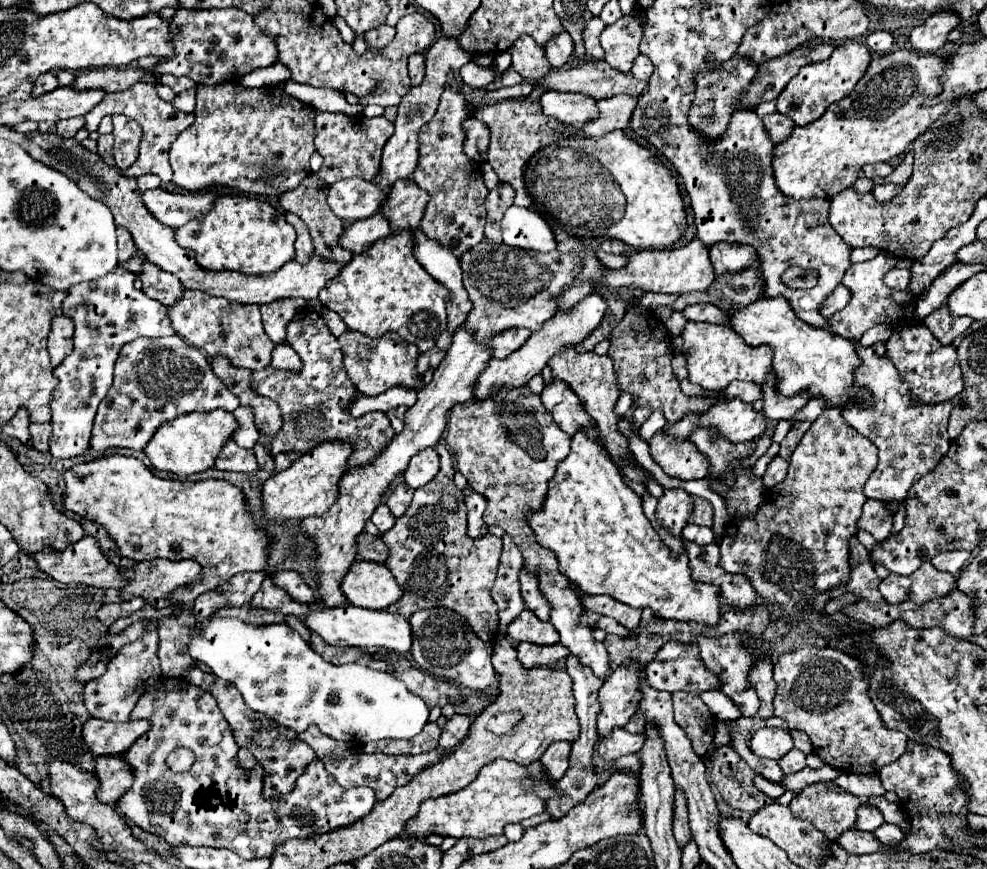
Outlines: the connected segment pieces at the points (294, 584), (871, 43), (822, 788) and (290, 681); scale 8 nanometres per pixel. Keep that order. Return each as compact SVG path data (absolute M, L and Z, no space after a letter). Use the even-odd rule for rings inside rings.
M289 570L273 572L273 582L279 588L283 588L297 602L305 602L305 604L315 604L317 602L313 590L303 582L303 578L297 572L289 572Z
M873 32L867 36L867 46L873 52L889 52L893 46L893 36L889 32Z
M811 784L807 788L803 788L789 804L791 812L795 818L799 820L807 820L811 822L819 832L823 832L827 836L827 840L835 842L837 836L841 836L841 832L849 830L855 826L857 820L857 808L861 806L861 800L849 792L845 792L843 788L835 786L835 784Z
M207 618L195 624L189 642L189 654L195 660L205 662L215 676L231 682L237 690L241 690L245 704L251 710L261 712L267 718L273 718L275 722L295 732L303 732L309 726L317 726L323 734L345 742L413 738L423 730L429 716L427 704L419 696L411 694L405 684L393 678L389 672L379 672L357 664L333 666L331 662L325 662L317 652L313 652L309 644L299 636L299 632L295 632L287 624L269 624L265 628L255 628L253 624L245 624L243 620Z

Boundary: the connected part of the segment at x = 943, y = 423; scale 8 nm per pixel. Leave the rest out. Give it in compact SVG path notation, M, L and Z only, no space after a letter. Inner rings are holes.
M853 340L853 346L861 364L853 372L851 388L867 388L871 394L871 402L845 402L839 410L851 428L869 438L879 448L879 464L865 484L867 498L883 502L901 502L907 496L909 488L927 472L931 472L949 450L951 440L947 436L947 420L951 412L951 402L911 406L909 390L903 386L901 378L897 376L897 370L883 356L875 356L873 348L863 348L857 340Z

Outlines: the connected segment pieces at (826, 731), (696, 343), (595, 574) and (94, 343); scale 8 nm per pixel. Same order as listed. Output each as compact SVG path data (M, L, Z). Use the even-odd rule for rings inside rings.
M801 646L793 652L787 652L779 656L775 670L773 670L775 682L777 682L777 694L775 694L775 716L783 718L787 726L793 730L801 730L811 738L815 754L829 766L851 772L851 774L875 774L885 764L895 762L905 752L905 734L899 730L889 730L881 716L877 714L877 708L873 706L869 698L869 682L871 674L863 668L861 660L833 650L833 648L817 648L817 646Z
M687 322L683 330L683 356L687 358L689 380L705 390L725 390L733 380L751 380L761 384L771 366L771 350L767 346L749 346L729 326Z
M577 430L571 438L571 454L557 464L555 476L547 484L547 494L541 510L529 512L529 526L543 548L555 552L559 562L559 572L587 594L605 594L631 608L651 608L659 618L673 620L693 620L699 624L717 624L719 620L719 592L717 586L701 584L691 578L689 560L679 556L671 558L669 548L659 538L657 530L651 526L649 518L643 514L643 500L625 482L611 460L609 452L589 438L583 430Z
M117 266L109 276L101 280L89 284L75 284L73 288L69 288L67 298L63 300L63 314L75 324L75 348L55 368L59 384L51 398L53 436L49 444L49 452L55 458L79 456L85 454L85 450L89 448L93 418L99 402L105 398L111 386L113 364L121 346L139 336L157 338L173 334L169 318L165 316L165 306L149 298L143 290L137 290L133 282L135 274Z

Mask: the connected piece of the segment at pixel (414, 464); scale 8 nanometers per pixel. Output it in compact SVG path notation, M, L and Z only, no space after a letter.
M425 448L419 454L415 454L405 470L405 482L409 488L417 490L425 484L429 484L429 480L433 480L433 476L437 474L439 468L439 456L433 448Z

